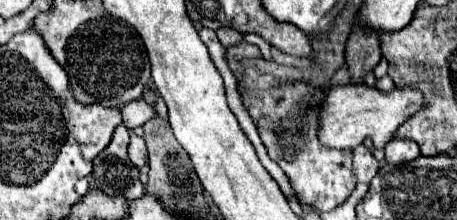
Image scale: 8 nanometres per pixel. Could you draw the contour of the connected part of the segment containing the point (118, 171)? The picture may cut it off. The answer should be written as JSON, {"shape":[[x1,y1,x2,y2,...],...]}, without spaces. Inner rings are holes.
{"shape":[[124,124,114,130,112,142,96,156,94,170,90,174,90,184,104,190,106,194,124,194,128,202,144,194,138,168,132,166,128,158,128,138,130,132]]}

